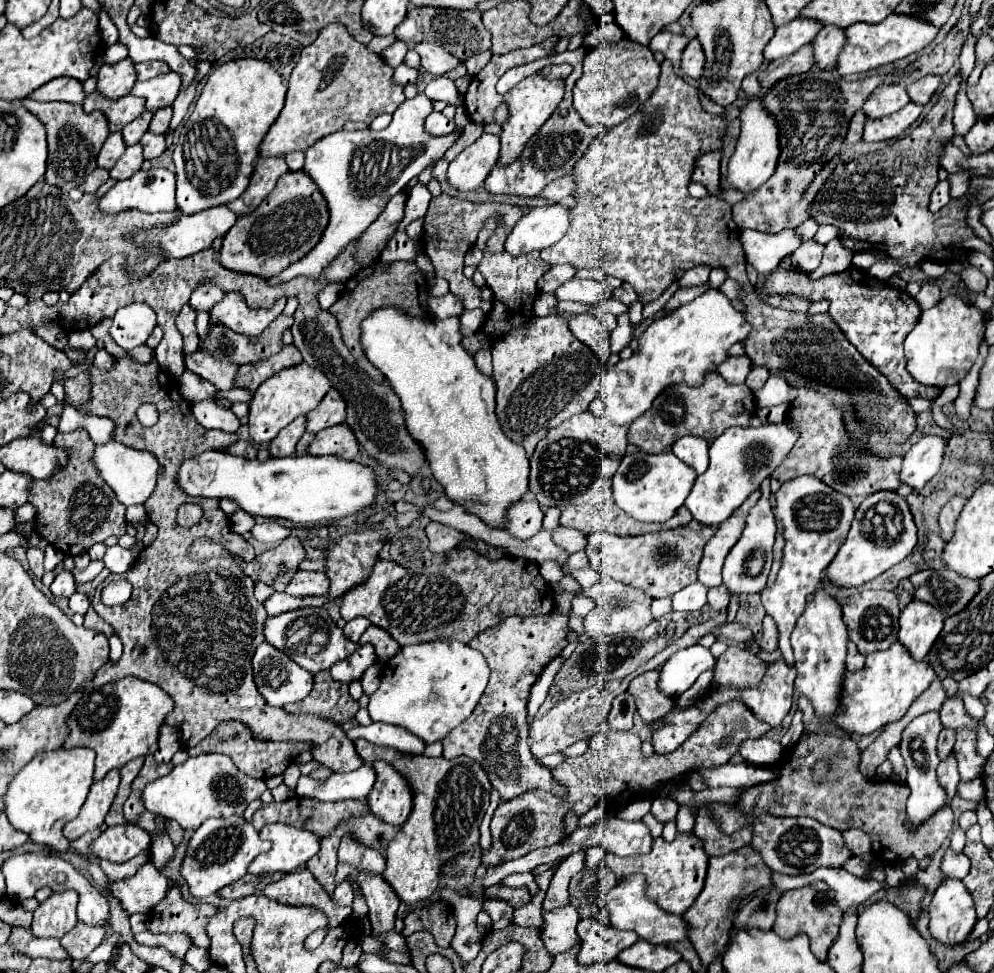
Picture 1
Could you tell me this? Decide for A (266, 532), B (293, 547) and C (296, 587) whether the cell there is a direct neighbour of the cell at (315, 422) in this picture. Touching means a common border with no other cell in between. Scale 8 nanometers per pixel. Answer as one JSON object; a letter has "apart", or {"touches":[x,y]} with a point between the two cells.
{"A":"apart","B":"apart","C":"apart"}

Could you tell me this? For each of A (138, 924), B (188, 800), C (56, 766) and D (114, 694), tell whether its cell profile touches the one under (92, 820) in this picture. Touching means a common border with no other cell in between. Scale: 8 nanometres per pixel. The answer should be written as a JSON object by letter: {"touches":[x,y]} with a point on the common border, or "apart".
{"A":"apart","B":"apart","C":{"touches":[77,814]},"D":{"touches":[106,773]}}

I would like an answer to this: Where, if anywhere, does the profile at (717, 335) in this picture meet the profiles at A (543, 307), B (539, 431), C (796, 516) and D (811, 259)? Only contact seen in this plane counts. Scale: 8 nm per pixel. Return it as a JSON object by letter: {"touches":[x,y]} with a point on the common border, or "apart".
{"A":"apart","B":{"touches":[602,383]},"C":"apart","D":"apart"}

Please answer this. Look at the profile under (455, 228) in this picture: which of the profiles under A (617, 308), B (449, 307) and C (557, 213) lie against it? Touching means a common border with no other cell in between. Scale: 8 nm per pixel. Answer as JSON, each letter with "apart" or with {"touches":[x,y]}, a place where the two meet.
{"A":"apart","B":{"touches":[459,297]},"C":{"touches":[513,228]}}

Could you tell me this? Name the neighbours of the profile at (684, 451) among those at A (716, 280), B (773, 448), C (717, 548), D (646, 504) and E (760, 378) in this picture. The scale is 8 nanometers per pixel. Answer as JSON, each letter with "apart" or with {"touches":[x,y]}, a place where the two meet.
{"A":"apart","B":{"touches":[708,460]},"C":"apart","D":{"touches":[684,461]},"E":"apart"}

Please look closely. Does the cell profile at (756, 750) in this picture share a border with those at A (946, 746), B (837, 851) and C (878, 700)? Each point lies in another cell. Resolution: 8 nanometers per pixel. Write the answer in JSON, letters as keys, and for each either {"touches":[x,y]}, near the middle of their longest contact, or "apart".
{"A":"apart","B":"apart","C":"apart"}

